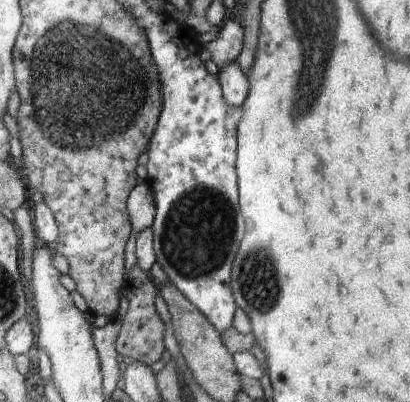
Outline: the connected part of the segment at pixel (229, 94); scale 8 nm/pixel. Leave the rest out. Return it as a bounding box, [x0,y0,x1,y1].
[216,60,249,106]

